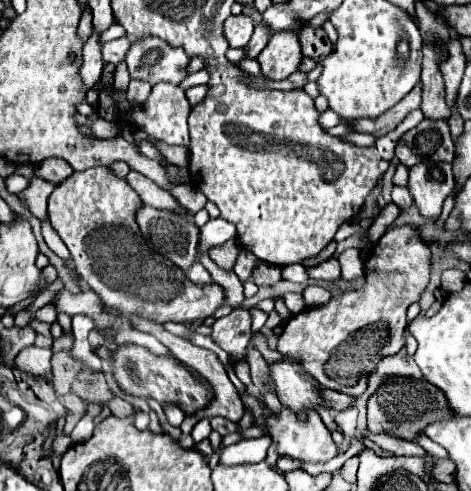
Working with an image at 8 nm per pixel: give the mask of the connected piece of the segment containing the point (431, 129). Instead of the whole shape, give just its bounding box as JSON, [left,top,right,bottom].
[396,120,454,168]

